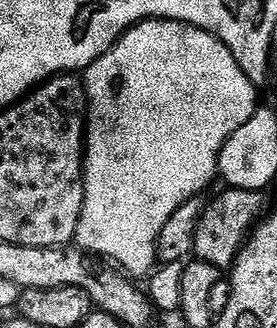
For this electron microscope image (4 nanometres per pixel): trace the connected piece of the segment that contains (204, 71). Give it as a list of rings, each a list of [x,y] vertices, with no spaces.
[[[147,19],[138,23],[136,27],[125,32],[118,39],[117,44],[109,50],[99,61],[95,61],[83,72],[85,84],[85,101],[87,104],[87,118],[83,123],[83,166],[85,169],[85,196],[83,197],[83,213],[79,217],[77,226],[76,246],[90,255],[98,256],[110,264],[116,265],[124,274],[130,277],[148,276],[157,263],[157,242],[163,233],[163,225],[167,225],[171,213],[179,209],[188,199],[198,198],[201,190],[214,178],[218,178],[217,162],[221,156],[223,145],[244,123],[256,113],[259,100],[258,88],[239,69],[239,61],[227,49],[222,39],[198,27],[190,27],[188,23],[177,23],[173,19]]]

